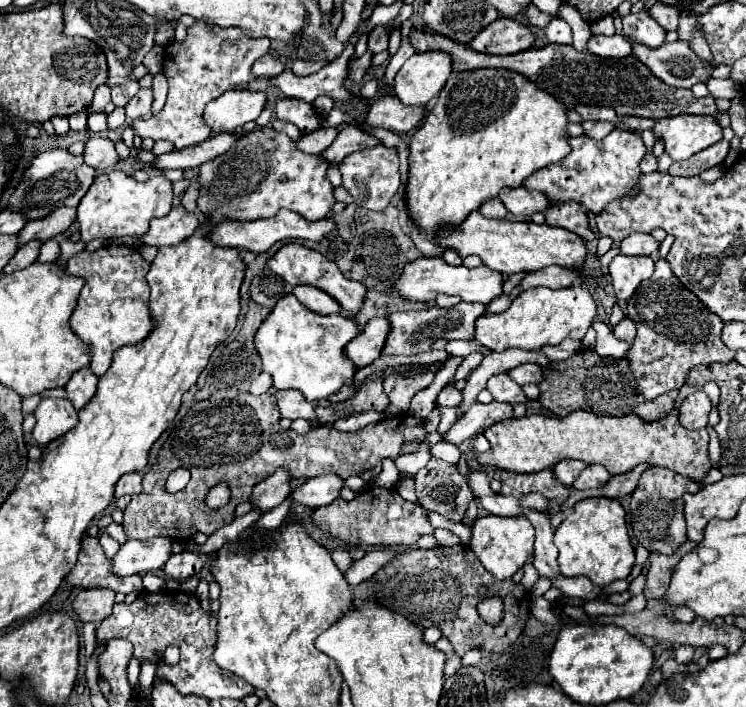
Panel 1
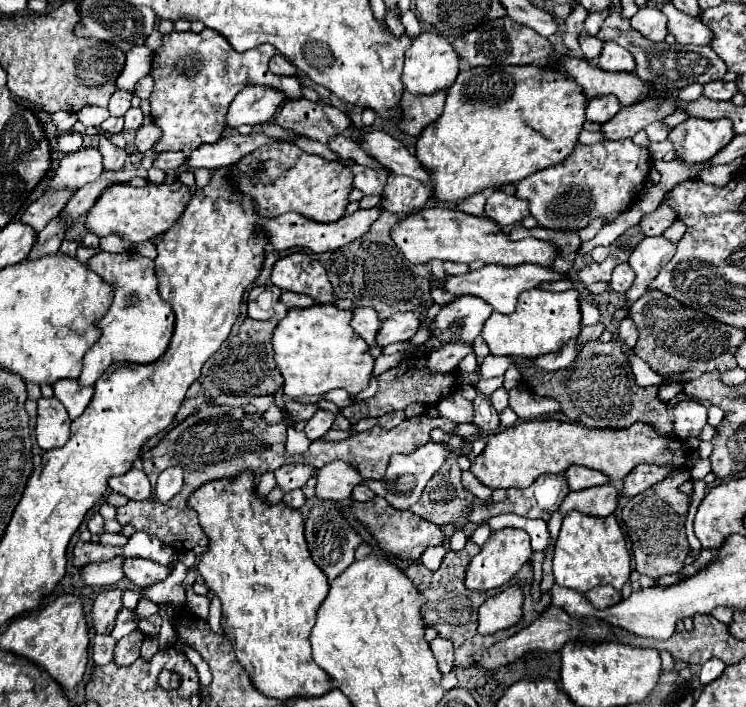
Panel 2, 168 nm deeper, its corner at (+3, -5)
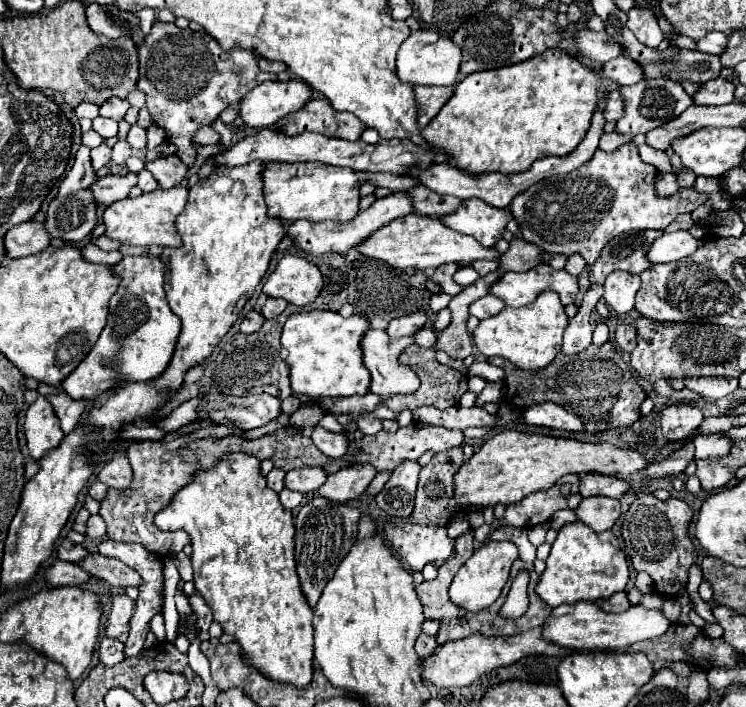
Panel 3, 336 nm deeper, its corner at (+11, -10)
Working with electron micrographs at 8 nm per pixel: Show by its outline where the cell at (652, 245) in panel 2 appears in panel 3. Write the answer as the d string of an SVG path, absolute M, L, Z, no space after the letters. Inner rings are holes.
M672 232L672 234L662 234L652 242L650 250L646 252L648 262L652 264L664 264L664 262L674 262L680 260L696 250L700 240L692 238L688 232Z

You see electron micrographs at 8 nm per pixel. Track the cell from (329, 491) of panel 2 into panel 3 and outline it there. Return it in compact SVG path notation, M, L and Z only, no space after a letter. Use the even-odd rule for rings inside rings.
M348 466L326 476L326 482L318 488L318 496L338 504L346 504L364 494L376 472L370 466Z

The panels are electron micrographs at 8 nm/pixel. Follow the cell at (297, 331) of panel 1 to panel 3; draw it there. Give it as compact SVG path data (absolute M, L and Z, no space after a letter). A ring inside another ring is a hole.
M310 310L292 314L280 342L288 350L286 364L290 368L290 388L300 396L364 396L370 390L370 374L360 356L360 334L368 330L364 316L340 316L330 310Z

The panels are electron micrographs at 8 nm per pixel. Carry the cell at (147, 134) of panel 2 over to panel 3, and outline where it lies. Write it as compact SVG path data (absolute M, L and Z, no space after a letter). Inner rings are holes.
M152 124L152 126L146 130L146 136L148 136L146 150L154 150L154 148L156 148L158 144L162 144L162 142L164 142L164 138L166 138L164 130L162 130L160 126L156 126L156 124Z

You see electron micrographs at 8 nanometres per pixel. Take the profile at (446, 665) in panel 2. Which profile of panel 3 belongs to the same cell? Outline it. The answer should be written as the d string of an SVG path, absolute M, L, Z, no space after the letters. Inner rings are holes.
M420 634L418 640L416 640L416 652L420 658L432 658L432 654L436 652L438 644L436 644L436 638L434 636L428 636L428 634Z

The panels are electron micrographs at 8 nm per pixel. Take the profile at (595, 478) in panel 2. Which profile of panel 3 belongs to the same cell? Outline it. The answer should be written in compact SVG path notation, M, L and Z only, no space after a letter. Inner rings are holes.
M582 474L580 476L580 494L584 498L588 496L610 496L610 498L620 498L626 490L628 484L620 478L612 476L602 476L602 474Z

